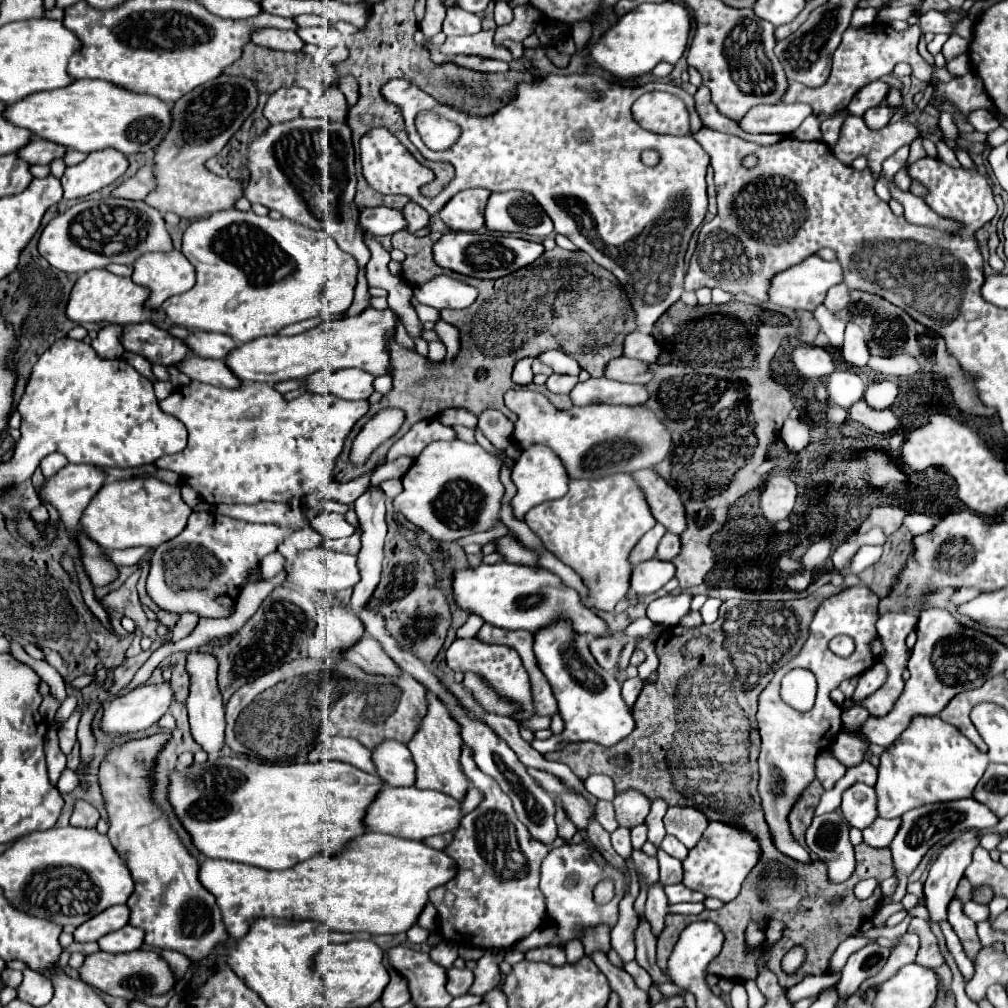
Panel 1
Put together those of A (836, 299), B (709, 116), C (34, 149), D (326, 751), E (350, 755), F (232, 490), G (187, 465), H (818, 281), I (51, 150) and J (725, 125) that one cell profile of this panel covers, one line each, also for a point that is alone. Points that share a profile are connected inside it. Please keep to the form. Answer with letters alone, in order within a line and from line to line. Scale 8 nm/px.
A
B J
C I
D E
F G
H

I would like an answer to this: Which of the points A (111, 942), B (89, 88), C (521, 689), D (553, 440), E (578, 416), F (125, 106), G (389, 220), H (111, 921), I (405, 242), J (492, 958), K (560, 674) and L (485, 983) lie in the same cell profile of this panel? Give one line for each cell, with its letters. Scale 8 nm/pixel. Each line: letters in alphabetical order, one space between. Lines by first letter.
A
B F
C
D E
G
H
I
J L
K

